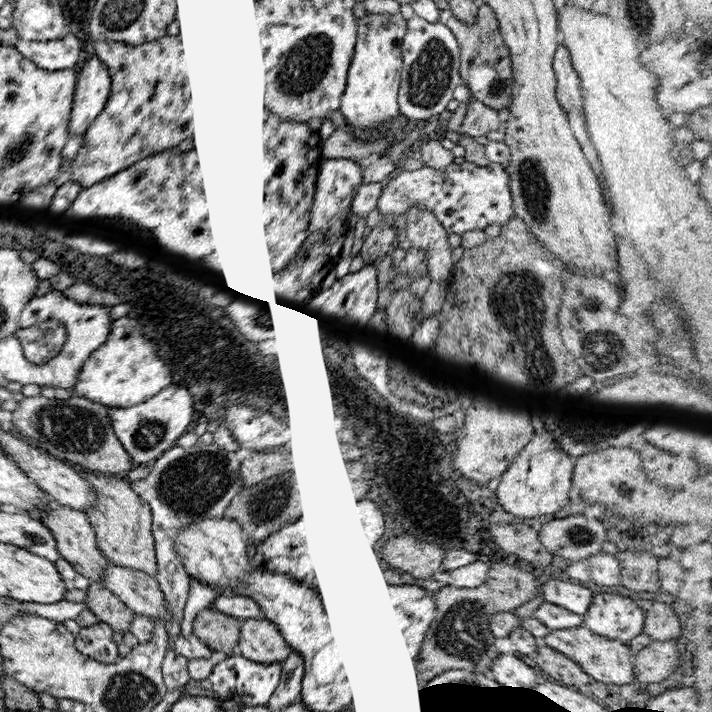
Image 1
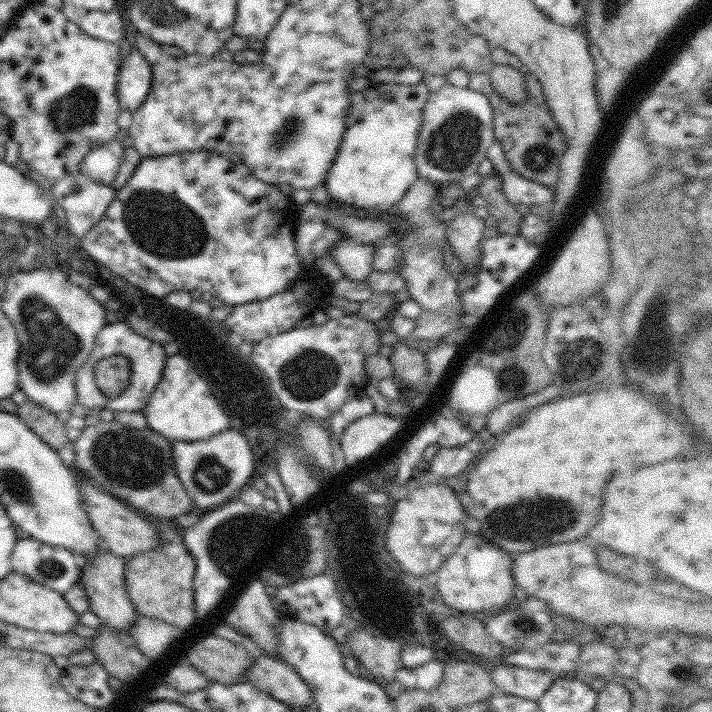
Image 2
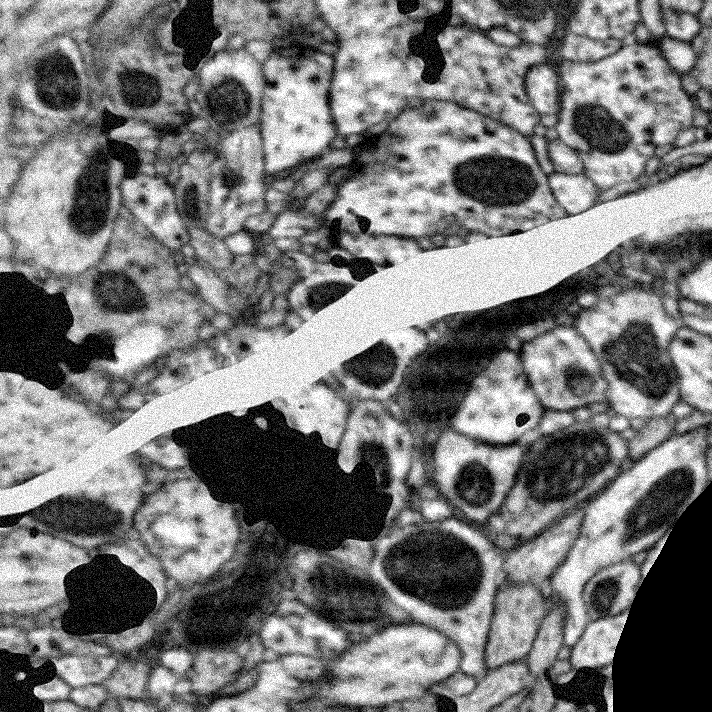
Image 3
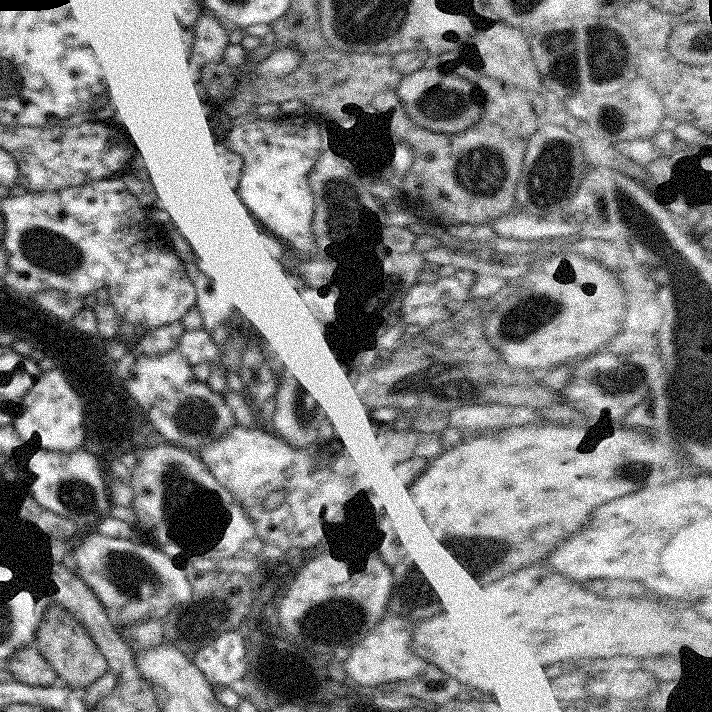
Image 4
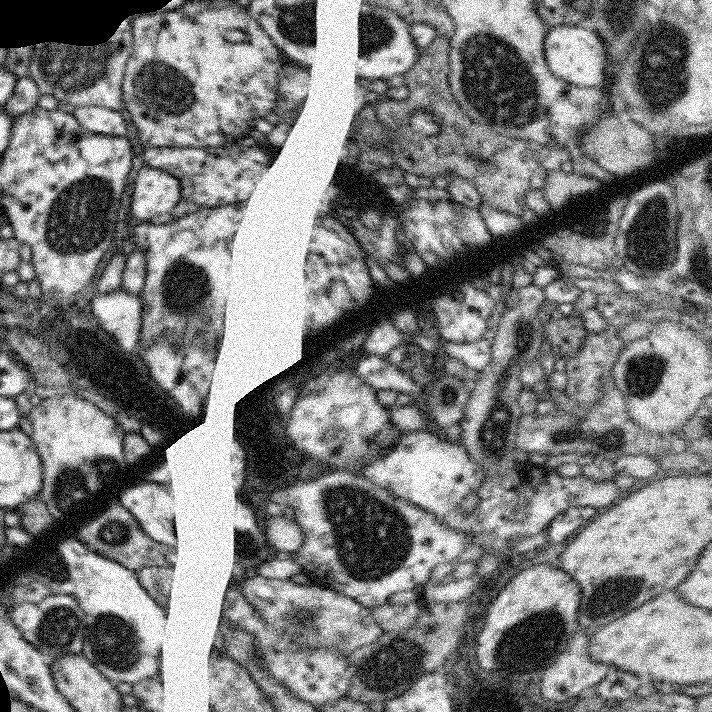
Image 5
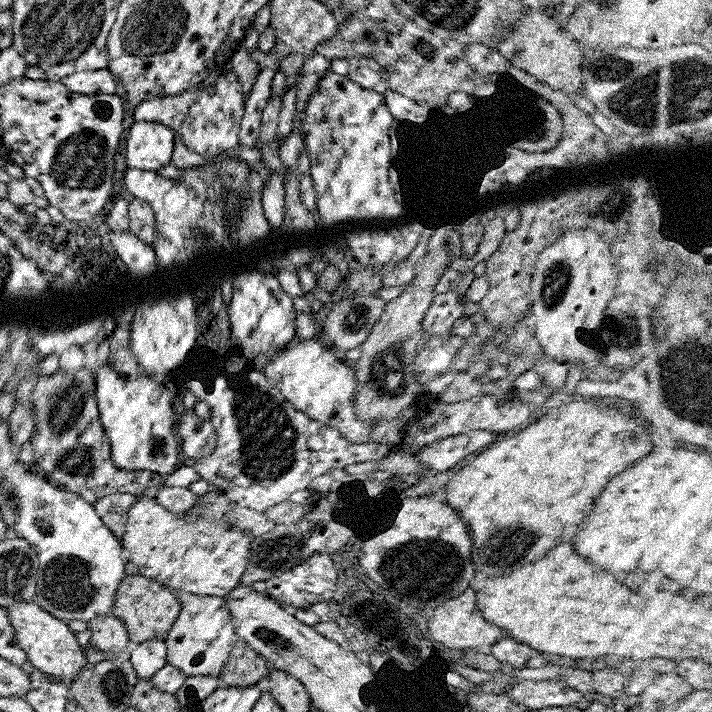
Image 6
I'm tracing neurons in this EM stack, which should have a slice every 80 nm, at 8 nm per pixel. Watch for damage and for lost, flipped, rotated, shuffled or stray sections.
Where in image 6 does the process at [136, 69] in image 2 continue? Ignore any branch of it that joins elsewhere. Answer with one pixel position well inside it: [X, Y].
[146, 147]

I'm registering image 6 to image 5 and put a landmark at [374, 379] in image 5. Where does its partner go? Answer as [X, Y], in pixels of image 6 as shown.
[293, 291]

